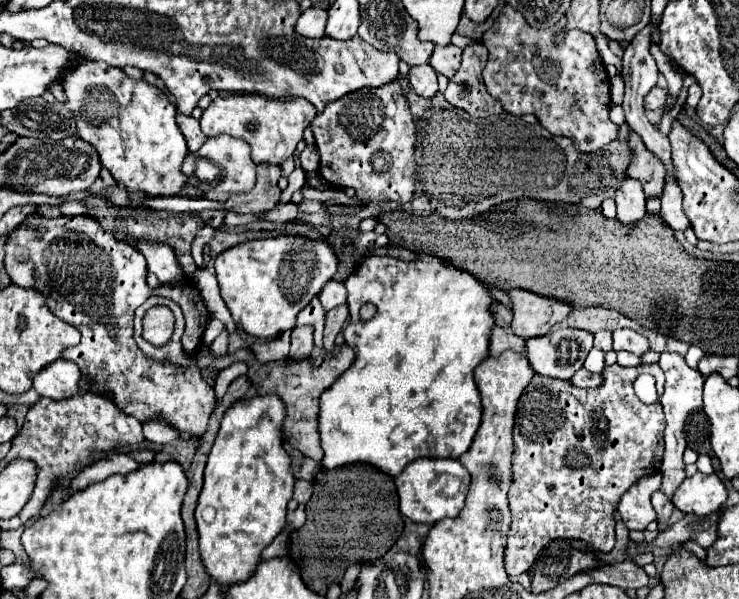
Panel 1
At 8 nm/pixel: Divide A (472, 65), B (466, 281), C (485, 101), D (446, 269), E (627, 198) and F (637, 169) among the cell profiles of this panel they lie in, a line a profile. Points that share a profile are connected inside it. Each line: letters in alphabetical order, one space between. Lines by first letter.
A C
B D
E
F

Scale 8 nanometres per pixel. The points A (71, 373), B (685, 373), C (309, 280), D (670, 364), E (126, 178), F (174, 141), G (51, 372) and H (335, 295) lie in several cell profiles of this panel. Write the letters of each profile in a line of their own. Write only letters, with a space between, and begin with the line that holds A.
A G
B D
C
E F
H

